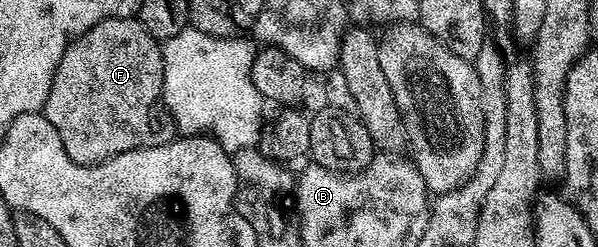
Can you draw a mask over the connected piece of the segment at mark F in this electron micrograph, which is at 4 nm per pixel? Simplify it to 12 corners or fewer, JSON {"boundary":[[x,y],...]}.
{"boundary":[[140,19],[69,41],[43,114],[77,164],[170,139]]}

